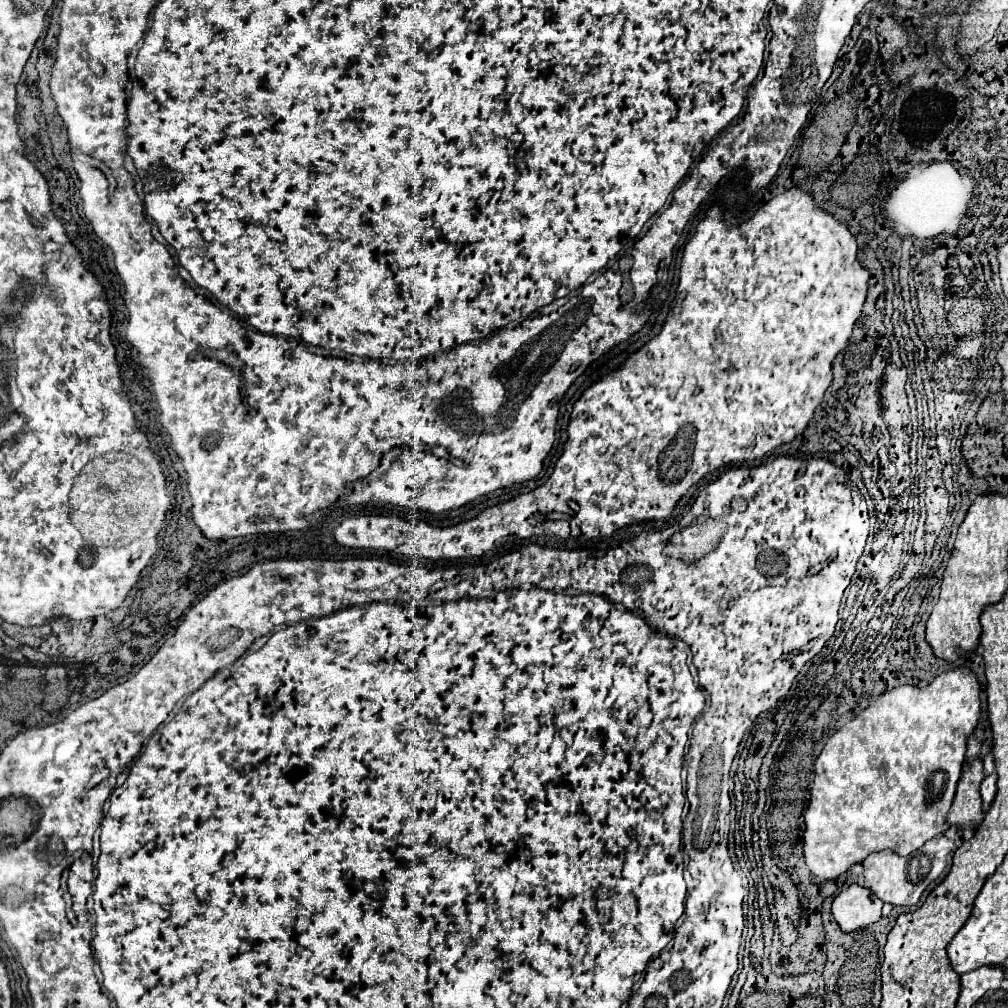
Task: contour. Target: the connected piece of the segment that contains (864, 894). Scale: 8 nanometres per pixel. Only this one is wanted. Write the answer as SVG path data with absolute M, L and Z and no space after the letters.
M852 884L832 902L832 916L838 922L840 930L844 930L846 934L878 922L880 910L882 902L860 884Z

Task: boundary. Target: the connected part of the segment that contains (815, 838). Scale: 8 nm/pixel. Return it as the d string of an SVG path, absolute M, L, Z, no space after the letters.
M956 668L934 678L926 688L898 686L882 694L852 722L832 734L814 762L814 782L804 810L804 862L822 880L836 880L872 852L892 850L908 856L928 840L950 830L948 808L962 772L966 740L980 718L980 684L968 668Z

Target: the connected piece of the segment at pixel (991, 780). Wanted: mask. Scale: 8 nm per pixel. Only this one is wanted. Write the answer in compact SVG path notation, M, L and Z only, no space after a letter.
M990 774L982 780L982 802L984 802L984 812L990 810L994 796L996 796L996 774Z

